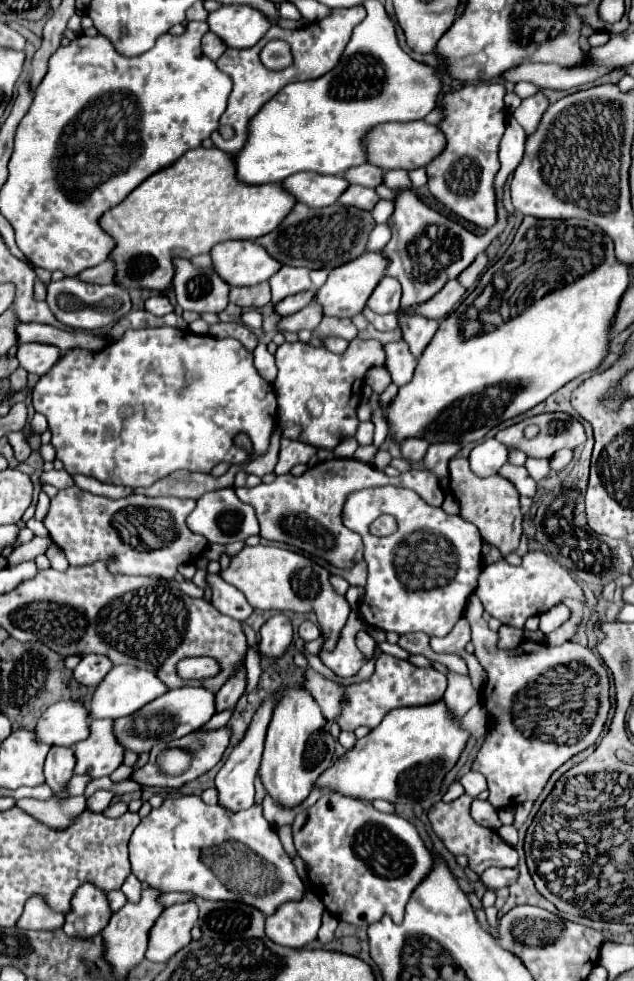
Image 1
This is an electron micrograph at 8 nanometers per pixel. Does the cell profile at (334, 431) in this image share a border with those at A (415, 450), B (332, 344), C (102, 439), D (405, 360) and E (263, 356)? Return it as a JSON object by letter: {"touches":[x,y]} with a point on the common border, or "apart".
{"A":"apart","B":{"touches":[335,352]},"C":{"touches":[277,403]},"D":{"touches":[385,354]},"E":{"touches":[277,368]}}

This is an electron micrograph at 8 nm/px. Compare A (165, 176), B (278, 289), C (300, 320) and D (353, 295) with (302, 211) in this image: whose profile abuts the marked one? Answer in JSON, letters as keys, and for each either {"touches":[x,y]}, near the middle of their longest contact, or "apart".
{"A":{"touches":[277,226]},"B":{"touches":[297,266]},"C":"apart","D":{"touches":[348,261]}}

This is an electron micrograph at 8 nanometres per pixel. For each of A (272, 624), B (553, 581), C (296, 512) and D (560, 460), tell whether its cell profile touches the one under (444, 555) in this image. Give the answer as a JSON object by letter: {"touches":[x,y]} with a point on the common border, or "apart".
{"A":"apart","B":{"touches":[477,578]},"C":{"touches":[379,486]},"D":"apart"}

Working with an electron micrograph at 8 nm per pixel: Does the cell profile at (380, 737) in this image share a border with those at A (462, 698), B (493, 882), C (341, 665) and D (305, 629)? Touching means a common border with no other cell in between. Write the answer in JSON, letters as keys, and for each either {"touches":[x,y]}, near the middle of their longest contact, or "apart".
{"A":{"touches":[448,711]},"B":"apart","C":"apart","D":"apart"}

